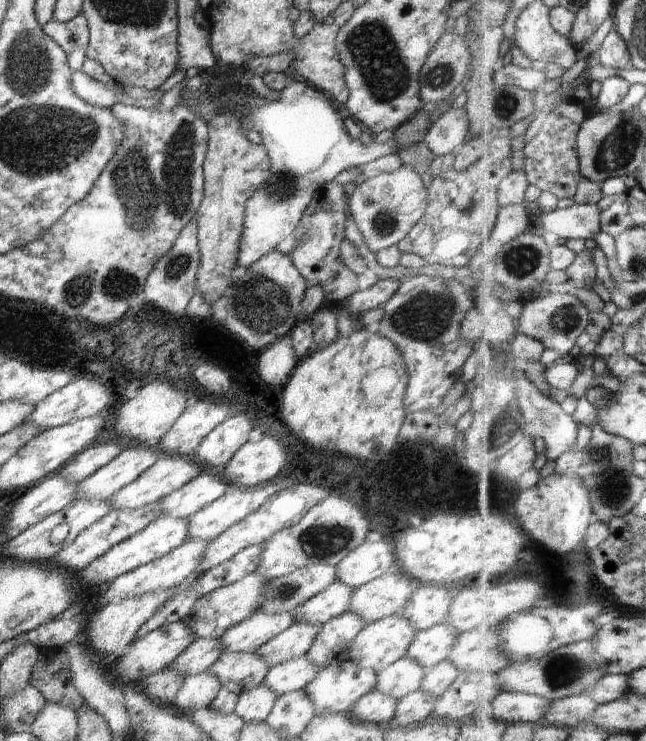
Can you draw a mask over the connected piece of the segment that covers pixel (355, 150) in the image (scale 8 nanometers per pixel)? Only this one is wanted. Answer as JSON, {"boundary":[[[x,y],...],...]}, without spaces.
{"boundary":[[[291,80],[291,83],[278,94],[278,98],[260,98],[258,94],[255,95],[254,98],[250,98],[250,102],[245,103],[244,108],[239,105],[238,108],[244,110],[242,119],[247,118],[250,126],[261,134],[271,162],[271,176],[261,187],[257,188],[254,194],[251,194],[245,206],[245,221],[237,256],[237,265],[244,268],[248,268],[270,251],[274,251],[274,248],[284,238],[294,234],[304,216],[305,208],[310,204],[314,191],[318,187],[334,180],[342,170],[348,170],[389,155],[395,145],[393,139],[384,144],[374,142],[370,146],[364,146],[358,139],[352,140],[338,113],[337,104],[322,91],[315,90],[305,83]]]}

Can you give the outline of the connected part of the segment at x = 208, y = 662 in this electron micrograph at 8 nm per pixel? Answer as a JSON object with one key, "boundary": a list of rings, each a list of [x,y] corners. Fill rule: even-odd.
{"boundary":[[[196,638],[168,666],[179,671],[184,678],[190,675],[197,675],[208,671],[216,660],[218,660],[219,654],[222,651],[224,650],[222,650],[219,640]]]}

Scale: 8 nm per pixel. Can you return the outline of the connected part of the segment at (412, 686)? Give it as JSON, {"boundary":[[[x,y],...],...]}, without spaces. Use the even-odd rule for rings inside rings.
{"boundary":[[[406,657],[398,659],[377,674],[376,690],[399,701],[421,688],[425,669],[415,660]]]}

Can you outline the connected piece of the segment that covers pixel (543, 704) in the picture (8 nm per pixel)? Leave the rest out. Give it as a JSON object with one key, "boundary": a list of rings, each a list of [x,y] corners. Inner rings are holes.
{"boundary":[[[508,692],[498,696],[498,702],[494,702],[494,716],[508,720],[508,722],[540,722],[550,708],[550,700],[538,698],[532,694],[520,694],[520,692]]]}

